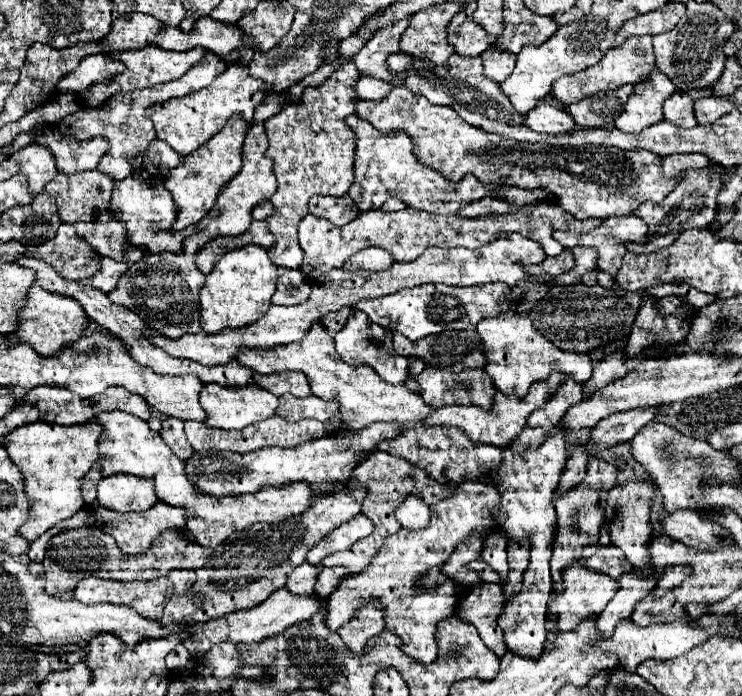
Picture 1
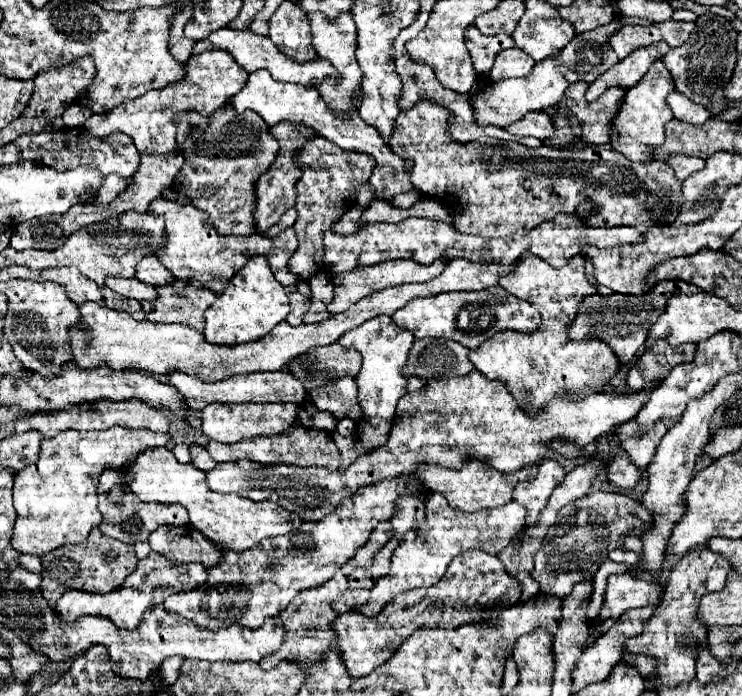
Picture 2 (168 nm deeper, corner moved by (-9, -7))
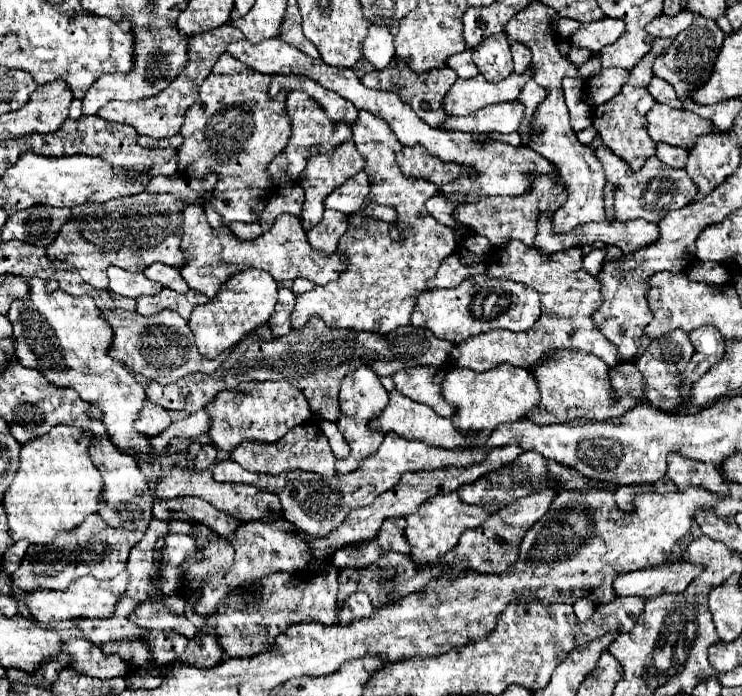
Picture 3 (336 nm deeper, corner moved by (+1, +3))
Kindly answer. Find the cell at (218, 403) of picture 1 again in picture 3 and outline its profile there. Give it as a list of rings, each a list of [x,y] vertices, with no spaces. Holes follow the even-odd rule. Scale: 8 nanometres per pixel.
[[[247,382],[235,390],[223,390],[215,402],[205,408],[211,416],[209,438],[223,452],[235,450],[241,442],[279,442],[291,428],[305,424],[311,416],[303,392],[289,382]]]

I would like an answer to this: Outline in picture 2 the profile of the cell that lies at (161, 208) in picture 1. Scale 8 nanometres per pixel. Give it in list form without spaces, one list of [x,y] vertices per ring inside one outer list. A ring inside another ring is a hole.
[[[155,198],[149,204],[149,210],[155,216],[165,218],[165,234],[163,234],[163,246],[157,252],[159,262],[175,276],[175,278],[189,278],[193,286],[197,288],[209,288],[213,292],[223,292],[225,286],[229,284],[231,276],[243,268],[243,264],[253,256],[253,254],[263,254],[269,256],[273,274],[283,286],[297,284],[295,276],[289,276],[287,272],[287,260],[293,256],[297,248],[295,232],[293,228],[287,228],[275,238],[267,238],[261,234],[251,234],[251,236],[219,236],[215,228],[211,228],[207,214],[203,210],[197,210],[191,204],[179,204],[175,200],[167,198]]]

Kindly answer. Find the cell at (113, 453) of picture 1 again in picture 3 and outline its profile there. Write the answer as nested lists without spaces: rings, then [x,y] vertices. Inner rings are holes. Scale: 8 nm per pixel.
[[[175,466],[169,470],[169,474],[157,484],[155,488],[157,498],[169,500],[171,496],[199,496],[205,502],[213,504],[217,510],[225,512],[225,514],[233,514],[239,516],[241,520],[263,520],[263,522],[273,522],[277,520],[283,510],[281,510],[281,502],[277,498],[277,494],[271,494],[267,490],[255,488],[255,486],[243,486],[243,484],[221,484],[217,480],[213,480],[213,472],[205,470],[205,472],[189,472],[187,468]]]

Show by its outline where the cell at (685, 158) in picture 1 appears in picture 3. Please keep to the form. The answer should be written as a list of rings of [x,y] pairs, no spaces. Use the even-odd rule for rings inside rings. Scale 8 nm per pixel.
[[[661,142],[661,144],[657,144],[657,158],[671,168],[683,168],[689,158],[689,152],[681,150],[677,146],[665,146],[665,142]]]

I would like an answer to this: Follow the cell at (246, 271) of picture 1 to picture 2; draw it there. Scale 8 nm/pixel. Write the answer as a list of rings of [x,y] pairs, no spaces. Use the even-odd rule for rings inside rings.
[[[253,256],[241,272],[237,272],[229,286],[217,296],[211,308],[205,312],[205,340],[211,344],[243,344],[267,336],[273,326],[283,322],[289,314],[289,298],[283,284],[279,284],[271,272],[265,256]]]

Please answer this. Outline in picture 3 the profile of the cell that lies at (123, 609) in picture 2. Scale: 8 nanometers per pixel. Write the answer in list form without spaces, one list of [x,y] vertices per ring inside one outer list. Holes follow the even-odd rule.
[[[91,576],[77,578],[67,590],[63,592],[53,592],[53,590],[33,590],[27,592],[23,598],[23,604],[29,610],[29,616],[37,622],[43,624],[55,624],[61,620],[71,620],[71,618],[109,618],[113,614],[115,604],[126,591],[128,582],[123,582],[123,577],[115,577],[111,580],[95,580]]]

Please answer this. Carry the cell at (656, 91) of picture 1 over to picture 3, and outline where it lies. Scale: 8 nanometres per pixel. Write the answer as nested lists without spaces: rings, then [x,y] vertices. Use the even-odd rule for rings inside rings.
[[[655,38],[651,52],[645,54],[645,58],[641,58],[641,62],[637,62],[637,66],[631,70],[631,76],[625,82],[621,94],[617,94],[613,100],[609,100],[609,102],[605,102],[605,104],[601,104],[601,106],[597,106],[593,110],[593,126],[597,128],[597,132],[603,138],[605,146],[613,154],[617,154],[623,162],[627,162],[627,166],[633,172],[641,170],[643,164],[645,164],[645,158],[651,158],[655,154],[655,148],[657,148],[657,144],[649,138],[647,126],[645,126],[645,122],[647,122],[645,120],[645,114],[655,104],[653,96],[647,92],[647,84],[653,78],[653,72],[651,72],[653,60],[659,54],[663,54],[663,50],[667,50],[671,46],[671,42],[673,42],[673,38]]]

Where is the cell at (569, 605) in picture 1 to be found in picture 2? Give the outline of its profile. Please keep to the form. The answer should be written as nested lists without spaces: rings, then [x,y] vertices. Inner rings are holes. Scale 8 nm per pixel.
[[[629,574],[609,576],[607,588],[605,588],[605,598],[601,604],[601,612],[595,620],[589,622],[591,630],[607,632],[611,628],[611,624],[615,624],[615,620],[625,610],[655,604],[661,590],[663,590],[661,584],[651,584],[643,578],[633,578]]]

